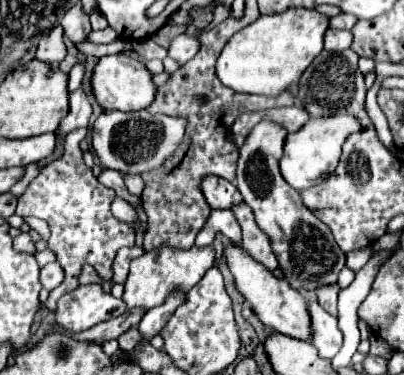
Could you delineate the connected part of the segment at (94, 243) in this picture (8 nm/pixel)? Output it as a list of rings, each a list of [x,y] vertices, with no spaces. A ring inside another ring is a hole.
[[[75,130],[65,140],[63,156],[51,160],[41,174],[29,184],[25,194],[19,198],[17,214],[19,216],[37,216],[49,224],[51,238],[47,248],[57,254],[57,262],[65,270],[65,280],[61,286],[51,290],[45,306],[49,312],[57,310],[57,300],[75,290],[79,286],[79,272],[83,264],[91,264],[103,280],[111,280],[111,264],[119,248],[131,248],[135,244],[135,232],[127,226],[121,226],[111,216],[111,202],[115,198],[115,190],[105,188],[93,176],[91,168],[85,166],[81,158],[79,142],[85,138],[87,130]]]

